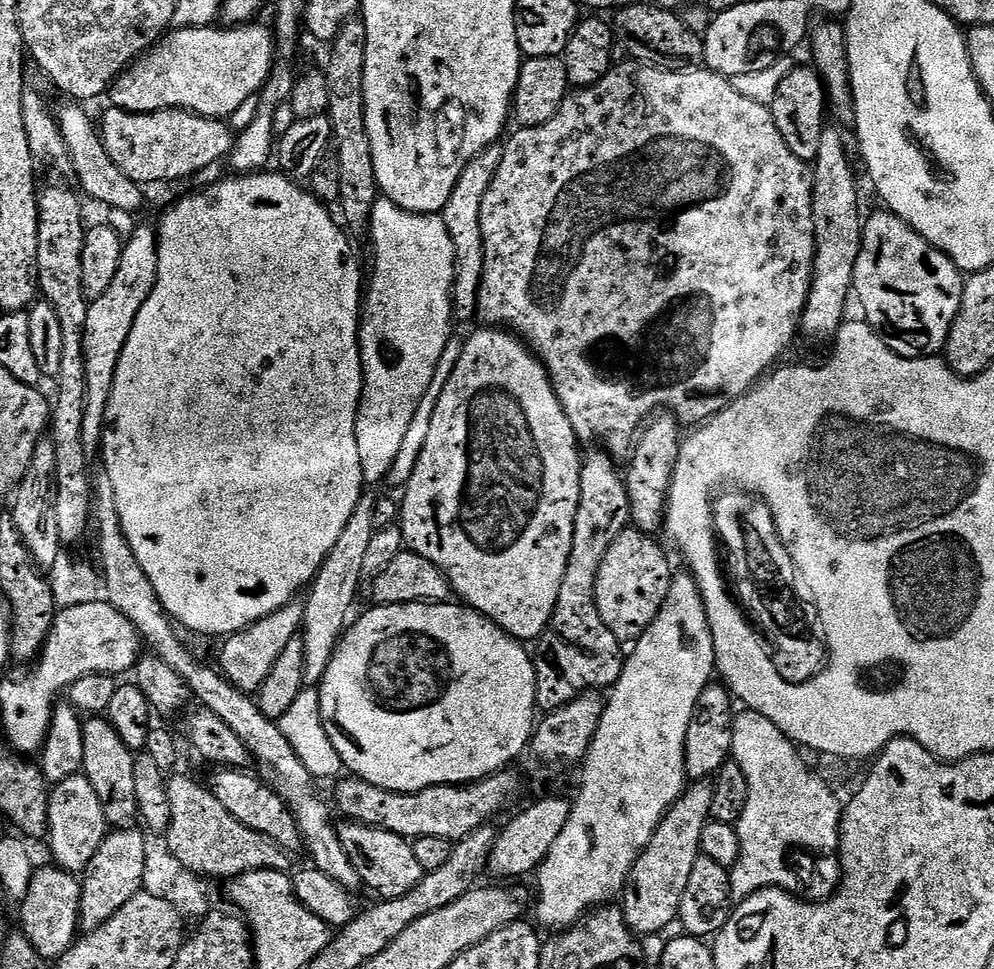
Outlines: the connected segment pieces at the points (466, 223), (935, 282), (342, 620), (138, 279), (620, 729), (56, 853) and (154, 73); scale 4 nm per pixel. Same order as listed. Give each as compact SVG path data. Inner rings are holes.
M489 150L476 157L468 164L466 170L458 178L454 186L454 194L450 194L450 202L446 202L442 213L442 219L448 237L452 240L452 252L456 255L456 277L452 283L452 315L457 321L468 320L471 316L477 315L476 307L480 297L481 274L484 269L484 243L480 234L480 210L482 208L482 198L486 196L486 190L490 188L490 182L494 180L496 167L500 164L500 152Z
M887 215L884 216L872 216L869 220L867 217L863 225L864 237L860 239L860 253L852 279L855 303L856 300L860 303L860 308L868 319L867 327L879 336L880 343L893 357L922 361L939 357L936 355L945 351L948 335L962 302L965 285L962 273L943 254L932 254L932 257L928 257L929 245L914 232L897 226Z
M368 494L361 495L354 514L350 514L350 522L346 522L346 530L334 542L334 550L326 554L326 562L318 570L313 578L308 600L304 605L304 627L302 639L304 641L304 675L308 678L323 676L328 668L332 656L336 653L336 645L340 643L340 637L349 627L348 615L356 604L356 595L360 592L360 580L365 579L364 563L366 562L366 550L372 541L374 528L372 521L376 510L377 501L371 500Z
M139 228L127 237L118 262L118 270L114 270L110 286L106 286L102 298L91 301L88 306L84 327L84 438L99 437L103 433L104 410L110 398L110 390L114 386L118 358L122 358L122 350L130 338L130 330L134 330L134 318L138 318L138 310L142 310L146 298L152 293L158 236L153 229L151 232L148 228Z
M677 579L673 582L666 594L666 602L662 602L662 610L658 610L654 622L650 622L648 629L640 635L639 640L631 645L631 648L632 653L629 654L628 660L626 656L623 661L620 677L616 679L616 683L607 693L604 713L598 722L598 730L594 734L587 756L582 761L584 773L580 776L580 793L577 794L576 800L571 801L572 813L570 818L566 822L566 826L562 826L562 834L558 834L558 842L554 842L554 846L550 846L550 854L546 854L546 858L534 873L534 881L536 880L536 920L544 928L567 930L573 924L579 924L585 914L599 909L596 908L599 904L604 904L607 900L612 899L615 901L623 893L624 883L628 880L634 862L642 855L644 847L647 846L655 831L658 830L664 815L671 810L672 804L686 791L686 777L684 775L686 730L700 707L705 690L710 687L711 680L708 679L711 678L712 672L714 676L714 669L717 667L716 644L712 641L712 631L708 626L707 612L703 607L699 592L689 579Z
M82 774L67 778L55 785L46 796L46 821L48 820L48 848L52 851L51 863L69 873L80 874L88 867L90 858L102 846L106 835L106 825L102 814L102 804L94 786Z
M209 26L207 28L180 28L177 31L177 36L173 40L165 39L163 42L157 43L151 50L145 52L135 63L129 64L124 72L121 73L115 81L113 81L110 89L110 97L112 96L111 107L113 109L130 112L133 114L147 114L150 112L166 112L169 110L179 110L181 112L187 112L197 118L203 118L205 121L211 122L211 120L220 120L223 116L232 118L235 116L236 111L243 103L251 101L253 97L257 95L260 88L267 82L269 69L274 64L274 53L272 54L272 48L274 49L274 37L273 33L266 27L256 28L257 26L250 26L241 30L234 30L231 35L220 34L217 27Z

